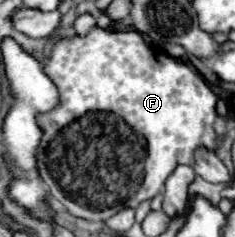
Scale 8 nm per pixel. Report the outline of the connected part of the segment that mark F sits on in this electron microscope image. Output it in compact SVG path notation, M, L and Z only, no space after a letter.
M95 25L83 37L81 35L61 37L53 45L51 55L49 55L43 71L55 83L55 87L59 89L59 105L55 109L47 111L47 113L37 115L37 125L43 131L41 143L37 147L37 171L39 171L39 177L43 179L43 183L49 187L51 195L75 217L81 217L81 219L87 219L87 221L107 221L119 209L125 209L125 207L135 209L141 201L155 197L163 189L163 183L165 183L167 175L175 169L175 165L179 165L179 163L191 165L193 163L193 151L197 147L201 147L201 145L203 147L215 147L217 145L215 131L213 131L213 121L217 117L217 113L215 113L217 95L211 91L209 83L189 63L173 59L173 57L169 57L161 51L153 51L143 41L139 31L109 31L109 29L101 29L101 27Z

